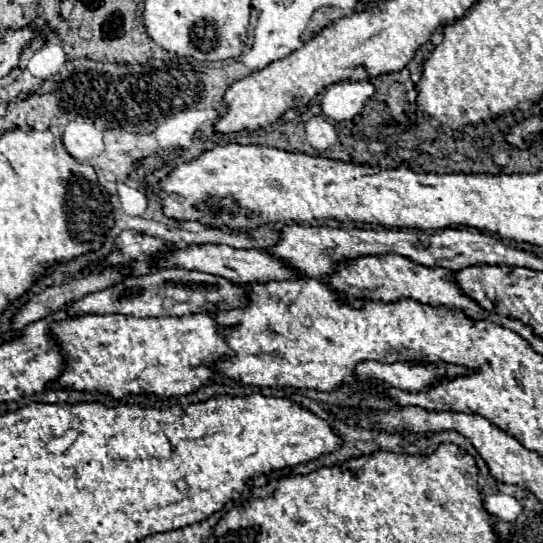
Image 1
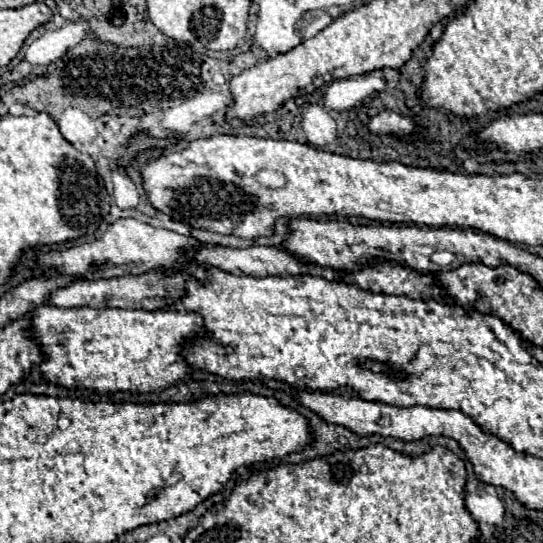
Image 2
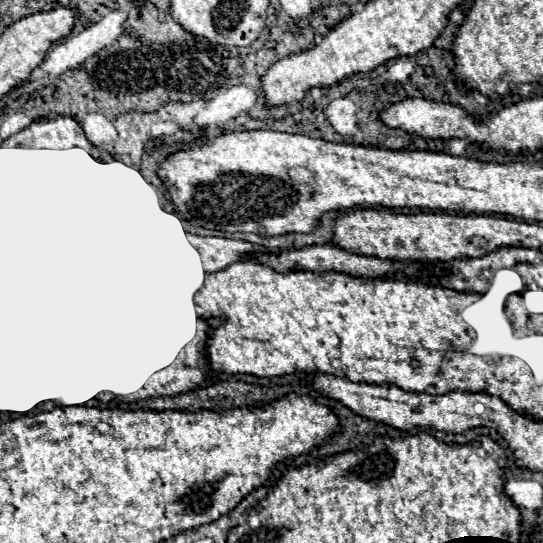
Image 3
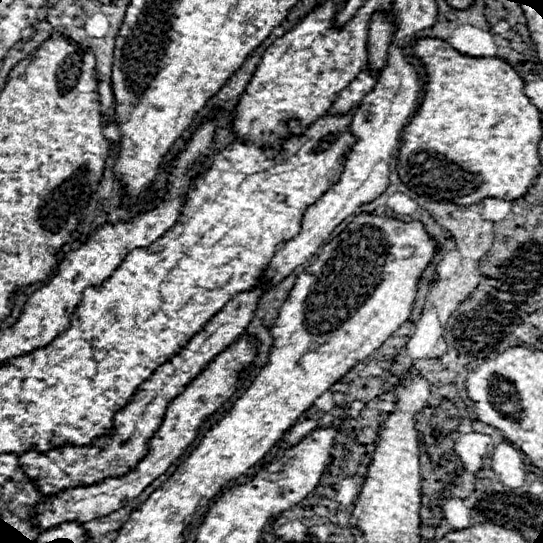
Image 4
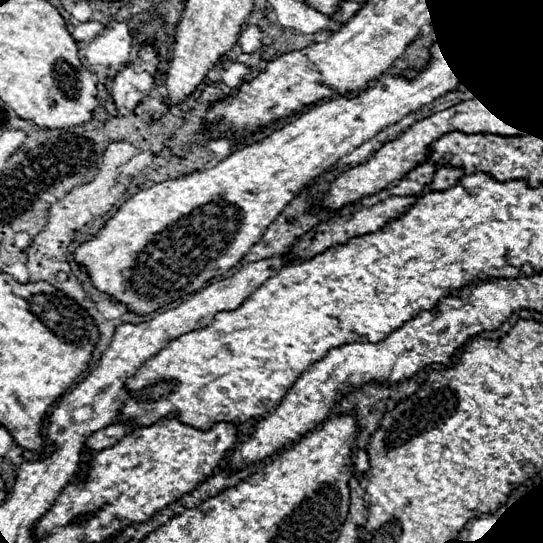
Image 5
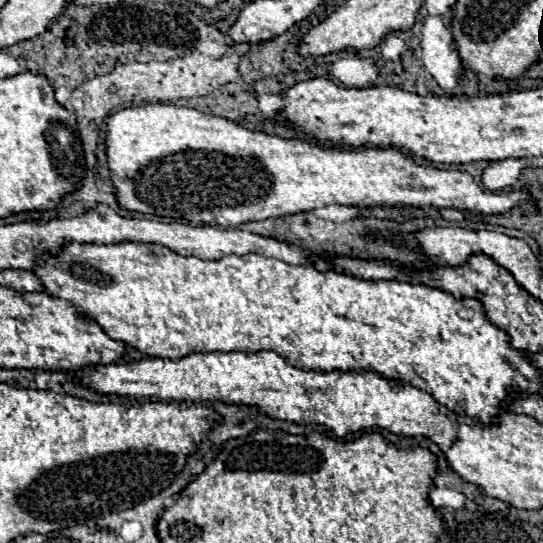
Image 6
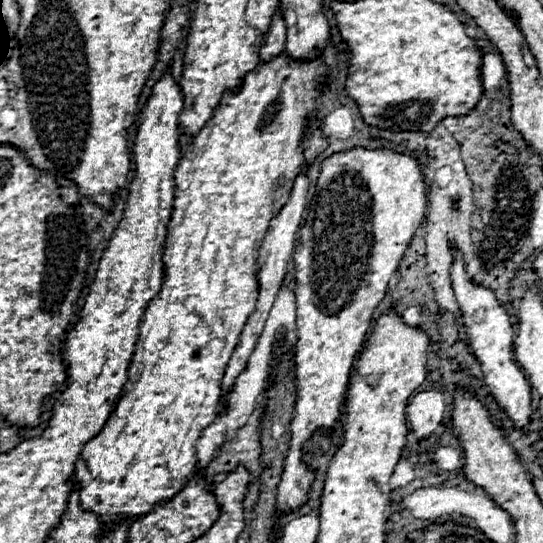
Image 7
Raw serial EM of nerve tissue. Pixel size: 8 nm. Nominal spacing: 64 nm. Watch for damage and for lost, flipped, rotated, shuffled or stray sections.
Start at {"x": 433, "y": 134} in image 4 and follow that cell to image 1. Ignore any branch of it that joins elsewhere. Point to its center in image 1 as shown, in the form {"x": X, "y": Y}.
{"x": 28, "y": 204}

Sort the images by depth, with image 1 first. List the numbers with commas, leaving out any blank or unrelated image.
1, 2, 3, 4, 5, 6, 7

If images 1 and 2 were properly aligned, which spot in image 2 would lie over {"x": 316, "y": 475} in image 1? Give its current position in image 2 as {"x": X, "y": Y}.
{"x": 303, "y": 470}

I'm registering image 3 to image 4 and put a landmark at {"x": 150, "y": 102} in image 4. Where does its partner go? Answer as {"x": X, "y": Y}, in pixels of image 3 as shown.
{"x": 226, "y": 461}

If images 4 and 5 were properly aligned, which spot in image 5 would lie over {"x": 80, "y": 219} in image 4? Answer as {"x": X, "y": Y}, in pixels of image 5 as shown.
{"x": 420, "y": 387}

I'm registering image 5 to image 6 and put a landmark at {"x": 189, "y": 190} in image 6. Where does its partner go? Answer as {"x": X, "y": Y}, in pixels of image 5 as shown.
{"x": 179, "y": 266}

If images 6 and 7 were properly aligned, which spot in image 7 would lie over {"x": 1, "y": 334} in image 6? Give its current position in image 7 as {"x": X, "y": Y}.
{"x": 223, "y": 23}

